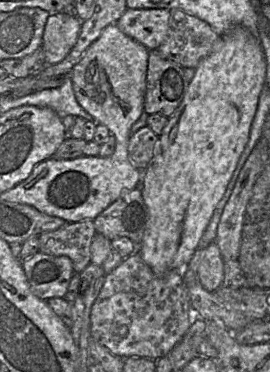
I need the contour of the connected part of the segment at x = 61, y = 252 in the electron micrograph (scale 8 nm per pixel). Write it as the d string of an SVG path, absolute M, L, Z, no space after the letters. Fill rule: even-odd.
M93 220L69 222L56 230L40 234L39 251L52 256L67 256L72 261L74 272L79 274L91 263L90 246L95 234Z

